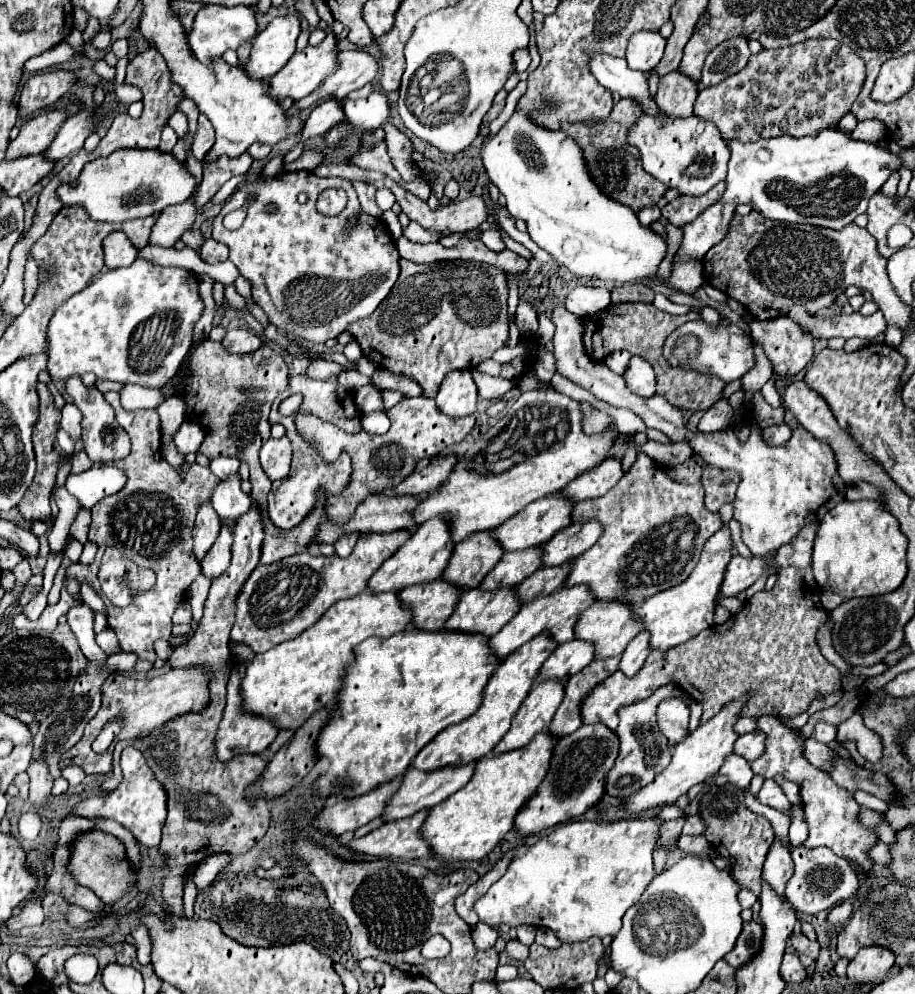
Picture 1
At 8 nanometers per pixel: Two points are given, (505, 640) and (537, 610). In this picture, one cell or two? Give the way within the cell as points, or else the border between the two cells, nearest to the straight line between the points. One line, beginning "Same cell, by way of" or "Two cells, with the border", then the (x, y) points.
Same cell, by way of (521, 624)

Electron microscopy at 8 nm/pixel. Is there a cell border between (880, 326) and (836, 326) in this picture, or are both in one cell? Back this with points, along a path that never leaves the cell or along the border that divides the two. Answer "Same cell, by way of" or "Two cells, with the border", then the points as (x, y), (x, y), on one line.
Same cell, by way of (858, 328)

